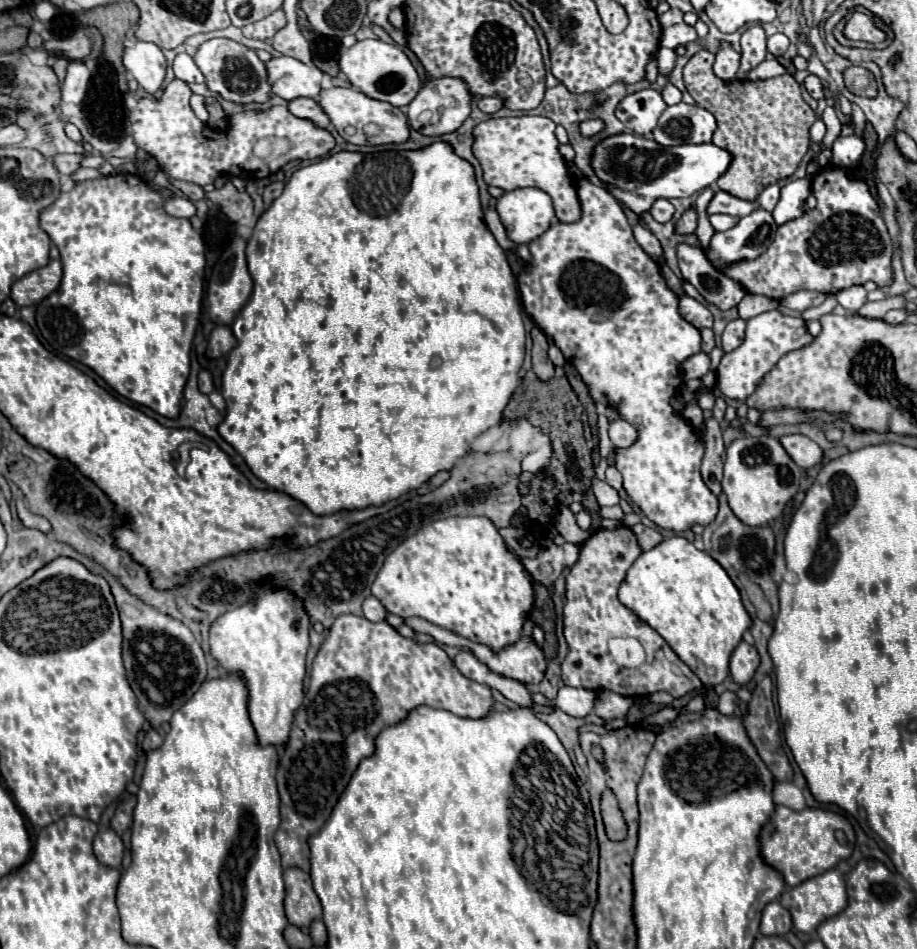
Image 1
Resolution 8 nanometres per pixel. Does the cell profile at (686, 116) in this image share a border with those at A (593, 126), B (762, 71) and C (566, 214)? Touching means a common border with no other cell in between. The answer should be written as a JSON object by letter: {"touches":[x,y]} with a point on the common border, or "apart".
{"A":"apart","B":"apart","C":"apart"}

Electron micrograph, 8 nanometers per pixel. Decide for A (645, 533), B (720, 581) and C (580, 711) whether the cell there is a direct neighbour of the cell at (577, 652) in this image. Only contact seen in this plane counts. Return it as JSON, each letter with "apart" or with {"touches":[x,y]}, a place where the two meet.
{"A":{"touches":[636,539]},"B":{"touches":[652,627]},"C":{"touches":[580,687]}}

